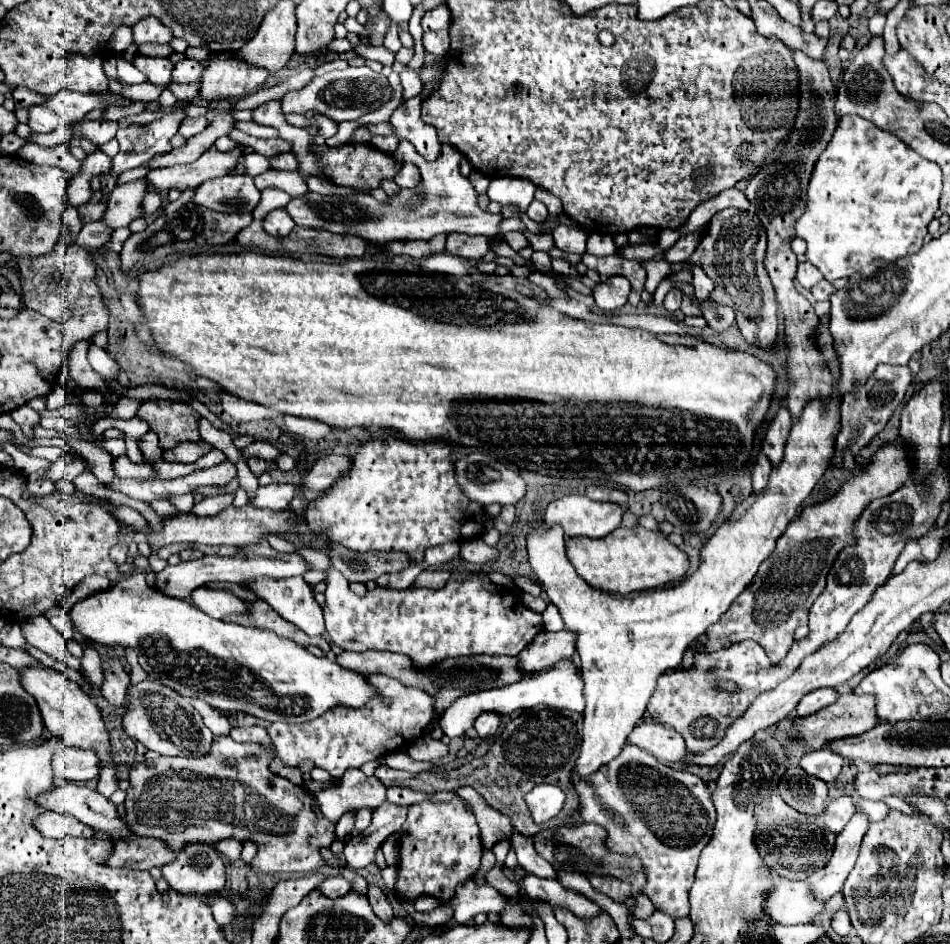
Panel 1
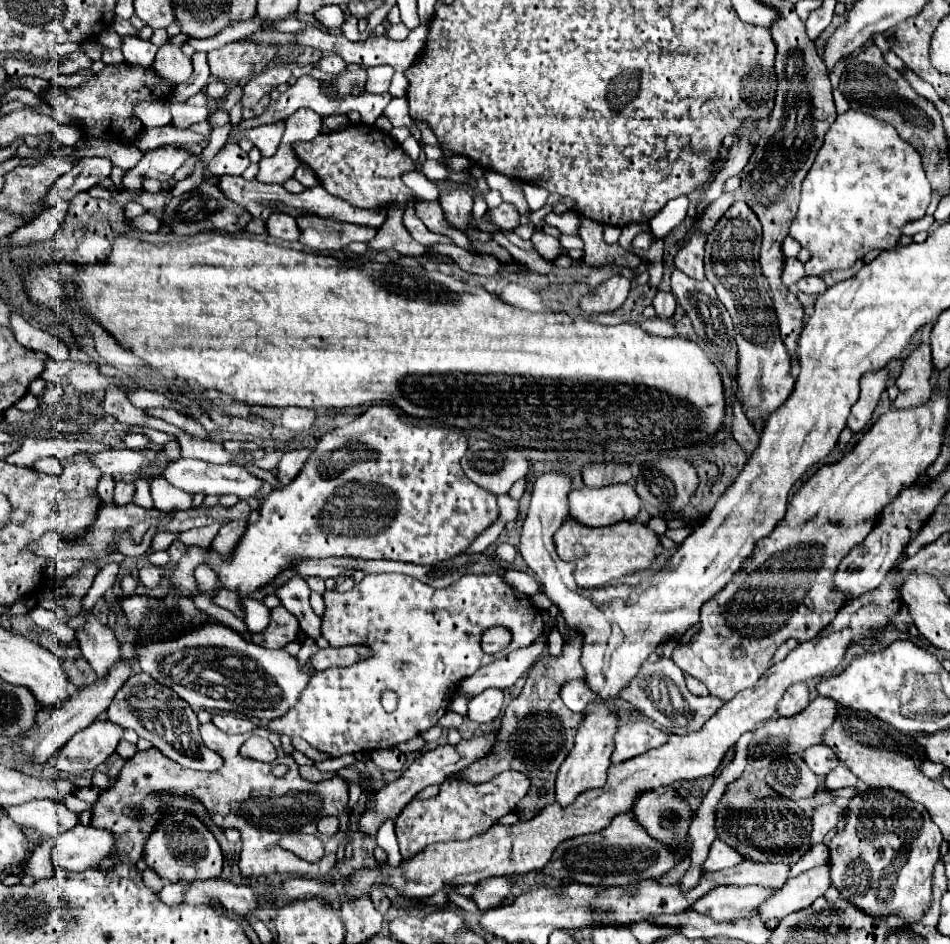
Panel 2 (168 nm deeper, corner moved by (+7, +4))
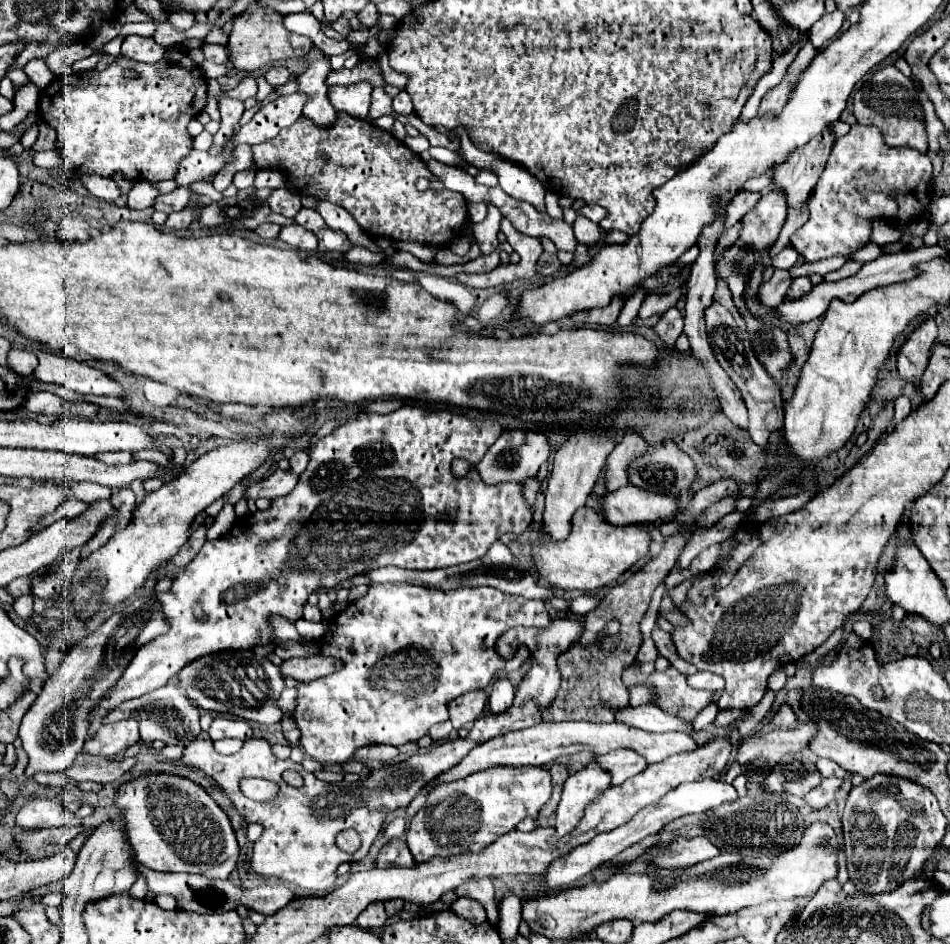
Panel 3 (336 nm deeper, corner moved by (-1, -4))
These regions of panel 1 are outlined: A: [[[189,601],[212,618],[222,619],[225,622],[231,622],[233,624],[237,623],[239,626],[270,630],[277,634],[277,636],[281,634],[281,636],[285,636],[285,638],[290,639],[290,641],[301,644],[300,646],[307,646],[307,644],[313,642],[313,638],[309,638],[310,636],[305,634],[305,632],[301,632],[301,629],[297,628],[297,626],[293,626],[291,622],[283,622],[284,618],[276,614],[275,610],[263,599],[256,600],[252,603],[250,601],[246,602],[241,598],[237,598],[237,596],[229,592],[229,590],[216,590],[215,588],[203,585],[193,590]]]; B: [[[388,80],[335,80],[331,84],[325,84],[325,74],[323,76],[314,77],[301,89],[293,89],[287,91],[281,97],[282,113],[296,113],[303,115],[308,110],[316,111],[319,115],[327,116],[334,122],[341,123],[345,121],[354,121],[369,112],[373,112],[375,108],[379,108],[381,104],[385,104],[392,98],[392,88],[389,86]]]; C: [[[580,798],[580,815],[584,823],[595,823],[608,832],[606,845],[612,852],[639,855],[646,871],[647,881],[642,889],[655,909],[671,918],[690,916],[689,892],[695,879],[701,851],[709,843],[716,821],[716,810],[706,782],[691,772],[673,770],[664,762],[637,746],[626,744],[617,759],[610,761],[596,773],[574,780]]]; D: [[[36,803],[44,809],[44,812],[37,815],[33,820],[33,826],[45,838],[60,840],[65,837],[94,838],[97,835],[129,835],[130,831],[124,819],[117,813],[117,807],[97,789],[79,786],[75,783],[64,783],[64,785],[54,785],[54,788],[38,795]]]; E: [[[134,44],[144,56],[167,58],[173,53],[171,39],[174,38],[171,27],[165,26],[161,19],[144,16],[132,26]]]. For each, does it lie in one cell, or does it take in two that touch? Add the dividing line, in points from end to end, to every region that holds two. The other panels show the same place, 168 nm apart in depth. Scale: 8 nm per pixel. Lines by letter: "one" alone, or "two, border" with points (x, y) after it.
A: two, border (247, 602), (246, 604), (249, 609), (247, 614), (229, 614), (222, 619)
B: one
C: one
D: two, border (44, 811), (54, 810), (69, 813), (79, 821), (90, 825), (97, 834)
E: two, border (169, 44), (143, 42), (138, 46)

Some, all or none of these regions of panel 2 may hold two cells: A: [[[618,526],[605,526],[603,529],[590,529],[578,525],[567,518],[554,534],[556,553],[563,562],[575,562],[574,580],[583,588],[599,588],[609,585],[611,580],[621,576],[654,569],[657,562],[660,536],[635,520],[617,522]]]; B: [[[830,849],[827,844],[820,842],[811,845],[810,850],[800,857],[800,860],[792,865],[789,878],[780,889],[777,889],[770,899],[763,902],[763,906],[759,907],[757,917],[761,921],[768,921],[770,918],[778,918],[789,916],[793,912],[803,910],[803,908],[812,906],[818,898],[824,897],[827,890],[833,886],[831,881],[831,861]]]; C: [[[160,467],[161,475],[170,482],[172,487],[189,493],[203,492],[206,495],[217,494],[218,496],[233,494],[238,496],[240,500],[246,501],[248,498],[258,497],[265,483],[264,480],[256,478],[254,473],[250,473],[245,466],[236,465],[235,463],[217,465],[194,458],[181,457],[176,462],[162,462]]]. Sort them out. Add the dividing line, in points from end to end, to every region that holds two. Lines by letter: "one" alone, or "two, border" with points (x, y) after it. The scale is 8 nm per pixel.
A: one
B: two, border (829, 861), (820, 863), (789, 878)
C: one

